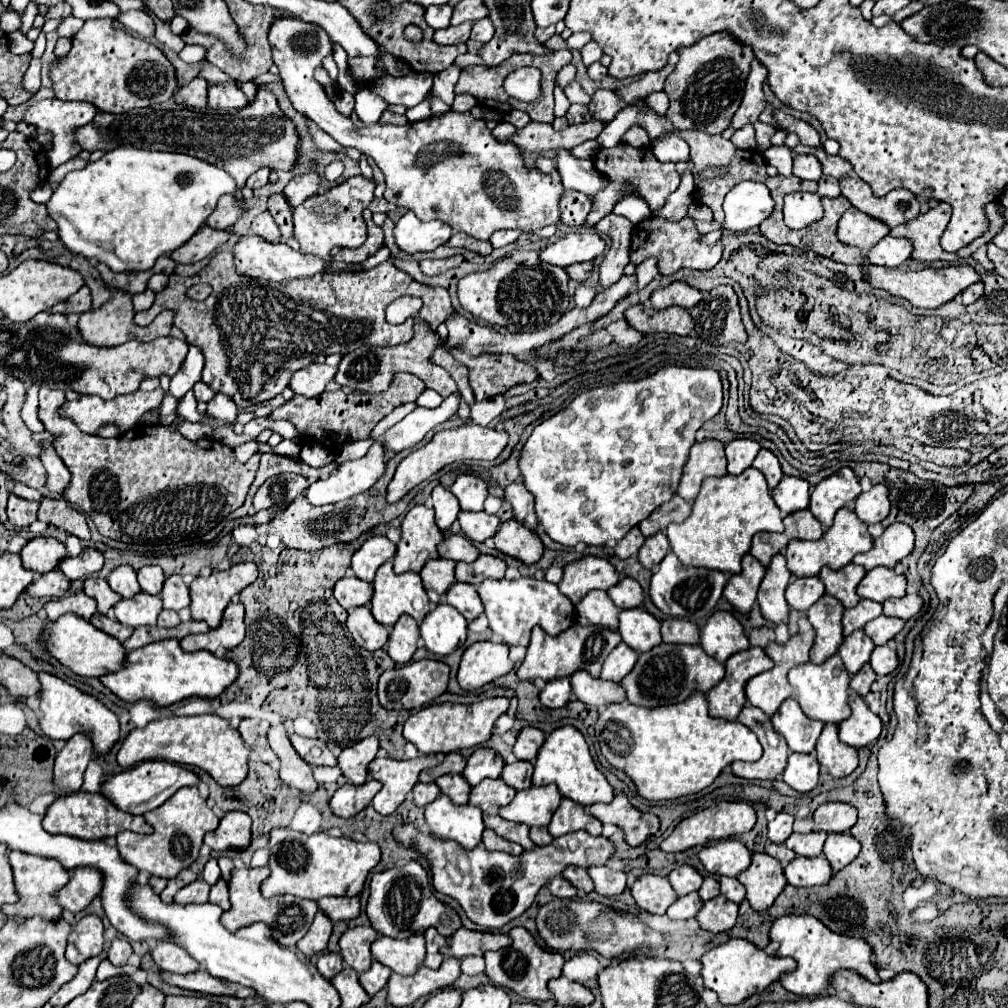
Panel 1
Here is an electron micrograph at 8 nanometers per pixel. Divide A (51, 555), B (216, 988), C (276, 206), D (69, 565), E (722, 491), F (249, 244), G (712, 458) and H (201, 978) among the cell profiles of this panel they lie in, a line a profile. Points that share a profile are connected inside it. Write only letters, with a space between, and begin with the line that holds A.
A
B H
C
D
E
F
G

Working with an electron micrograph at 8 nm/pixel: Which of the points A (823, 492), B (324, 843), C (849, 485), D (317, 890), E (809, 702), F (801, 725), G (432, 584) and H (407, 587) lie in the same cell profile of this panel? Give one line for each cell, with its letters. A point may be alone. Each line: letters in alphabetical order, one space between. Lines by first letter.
A C
B D
E
F
G
H

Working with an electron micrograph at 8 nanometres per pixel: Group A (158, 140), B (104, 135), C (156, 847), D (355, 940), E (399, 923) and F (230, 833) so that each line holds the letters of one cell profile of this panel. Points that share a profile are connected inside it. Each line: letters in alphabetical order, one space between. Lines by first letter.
A B
C
D
E
F

